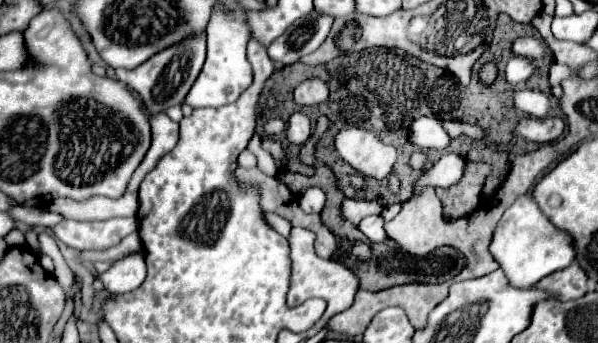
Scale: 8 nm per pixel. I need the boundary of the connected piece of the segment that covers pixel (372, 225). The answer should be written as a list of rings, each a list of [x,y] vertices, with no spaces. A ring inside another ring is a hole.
[[[371,215],[371,217],[365,217],[361,223],[359,223],[359,229],[373,241],[373,243],[381,243],[387,239],[387,233],[383,229],[383,217],[381,215]]]

